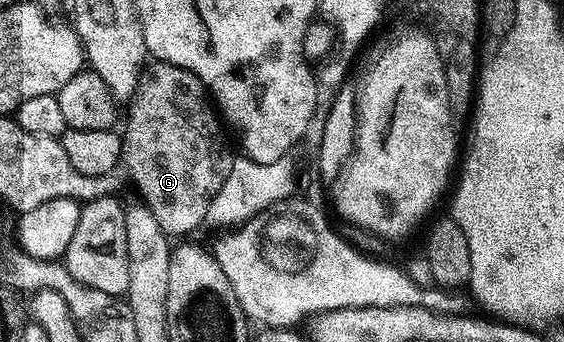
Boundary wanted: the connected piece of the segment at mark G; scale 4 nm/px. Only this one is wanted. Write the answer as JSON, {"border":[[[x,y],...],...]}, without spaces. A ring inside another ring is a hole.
{"border":[[[150,61],[142,68],[142,76],[138,78],[125,111],[127,123],[126,131],[124,130],[124,165],[126,163],[130,169],[130,177],[142,194],[139,195],[141,202],[152,209],[156,221],[160,221],[160,229],[167,236],[189,236],[186,235],[189,231],[194,231],[201,223],[207,222],[209,206],[217,191],[224,185],[236,158],[235,152],[230,152],[230,147],[226,144],[219,112],[206,86],[188,69],[171,63]]]}

